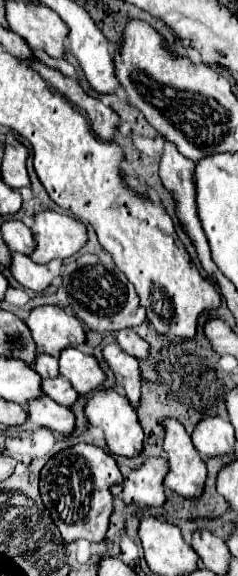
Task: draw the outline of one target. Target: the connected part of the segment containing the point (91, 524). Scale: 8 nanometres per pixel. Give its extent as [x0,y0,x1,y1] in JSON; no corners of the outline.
[40,444,124,542]

